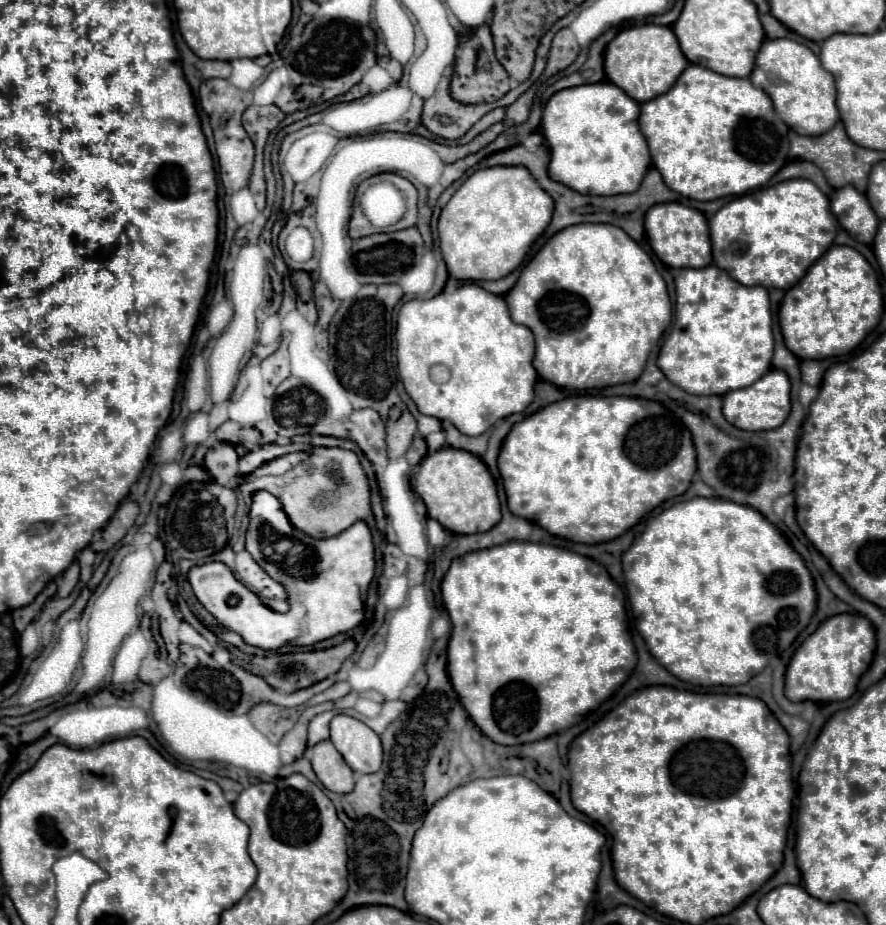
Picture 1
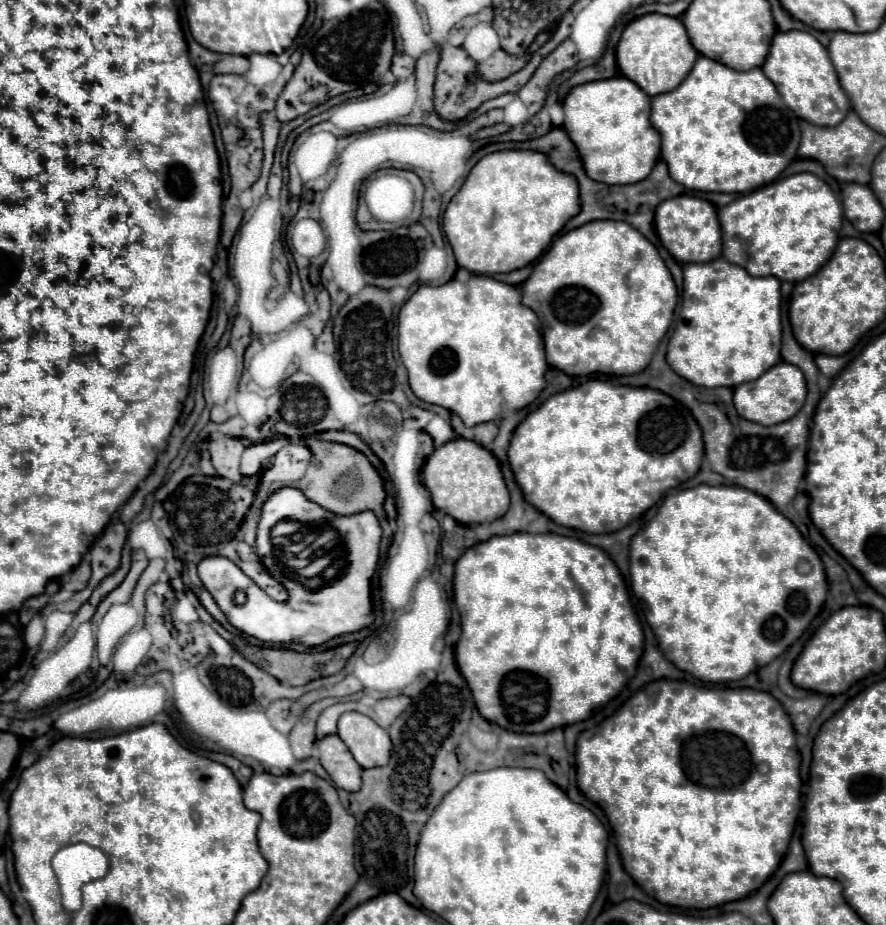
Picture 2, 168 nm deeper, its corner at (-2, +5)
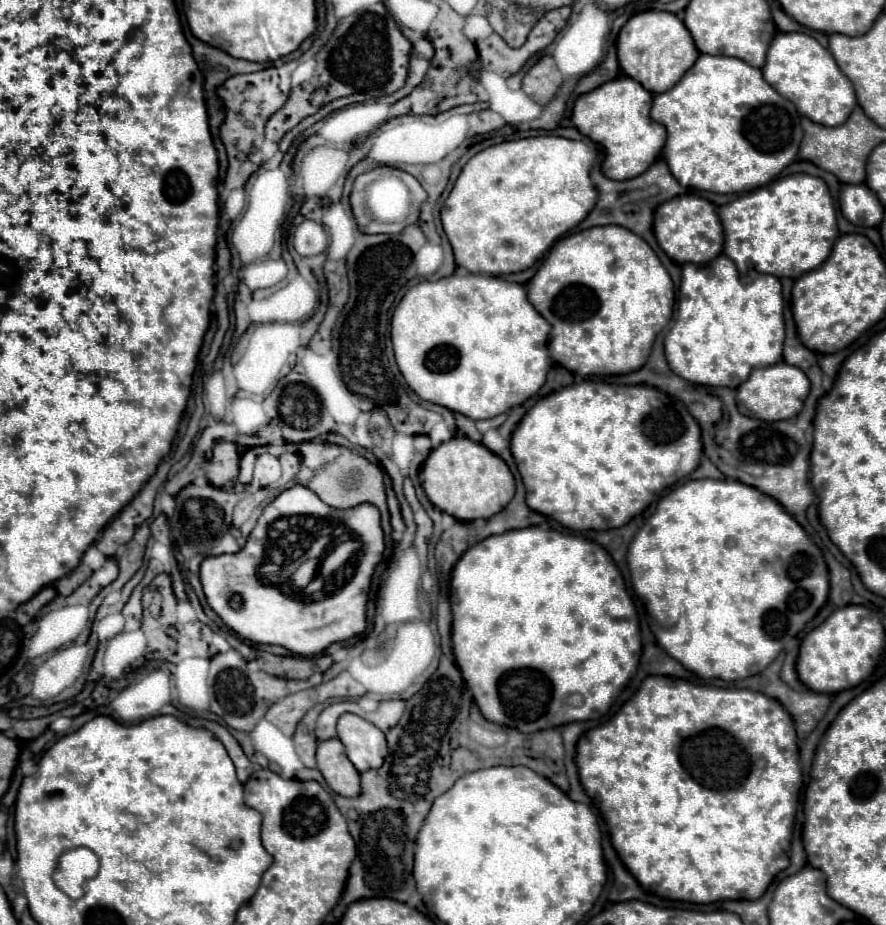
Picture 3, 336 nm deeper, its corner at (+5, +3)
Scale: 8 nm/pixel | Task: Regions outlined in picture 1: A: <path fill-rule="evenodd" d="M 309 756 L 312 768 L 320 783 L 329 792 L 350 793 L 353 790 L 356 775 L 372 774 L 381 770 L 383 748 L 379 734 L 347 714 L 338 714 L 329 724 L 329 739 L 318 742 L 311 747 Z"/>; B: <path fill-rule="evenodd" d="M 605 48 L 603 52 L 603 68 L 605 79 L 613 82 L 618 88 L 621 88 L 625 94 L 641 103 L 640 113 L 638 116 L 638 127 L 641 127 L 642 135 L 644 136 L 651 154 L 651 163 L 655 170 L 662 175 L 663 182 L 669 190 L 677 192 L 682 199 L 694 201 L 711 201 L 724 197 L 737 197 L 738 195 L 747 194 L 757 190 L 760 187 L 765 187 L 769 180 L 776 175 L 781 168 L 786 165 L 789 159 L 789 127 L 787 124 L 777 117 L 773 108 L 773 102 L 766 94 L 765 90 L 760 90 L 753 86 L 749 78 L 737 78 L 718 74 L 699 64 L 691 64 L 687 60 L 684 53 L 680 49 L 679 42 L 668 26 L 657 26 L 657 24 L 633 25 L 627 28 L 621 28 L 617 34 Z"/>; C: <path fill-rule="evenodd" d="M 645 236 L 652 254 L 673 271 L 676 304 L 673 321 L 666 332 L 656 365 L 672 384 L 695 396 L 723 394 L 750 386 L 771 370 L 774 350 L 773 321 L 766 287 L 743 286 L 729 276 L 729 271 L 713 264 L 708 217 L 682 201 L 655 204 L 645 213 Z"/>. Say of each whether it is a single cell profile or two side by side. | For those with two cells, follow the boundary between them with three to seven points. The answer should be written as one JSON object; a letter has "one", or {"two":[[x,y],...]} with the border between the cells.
{"A":{"two":[[330,739],[345,763],[356,774]]},"B":{"two":[[689,63],[665,92],[641,103]]},"C":{"two":[[712,263],[710,262],[702,267],[680,267],[673,271]]}}

